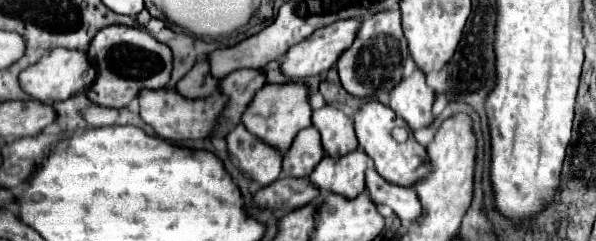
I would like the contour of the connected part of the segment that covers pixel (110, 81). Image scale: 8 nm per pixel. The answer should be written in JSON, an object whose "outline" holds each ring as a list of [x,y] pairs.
{"outline":[[[106,26],[102,28],[88,48],[84,50],[88,62],[96,68],[96,80],[84,92],[94,104],[108,108],[126,108],[140,88],[164,88],[172,72],[172,52],[168,46],[156,42],[142,28],[132,26]]]}

